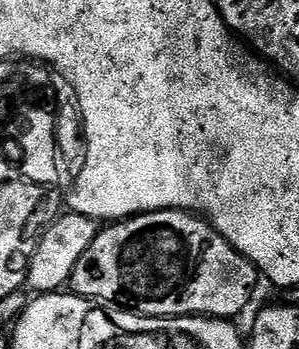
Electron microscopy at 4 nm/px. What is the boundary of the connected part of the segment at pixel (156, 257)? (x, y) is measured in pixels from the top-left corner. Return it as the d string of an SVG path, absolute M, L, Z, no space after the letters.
M142 212L138 216L109 223L90 242L86 254L78 258L70 288L77 296L135 310L142 316L214 316L232 320L252 300L258 273L236 247L217 232L207 219L190 212Z

